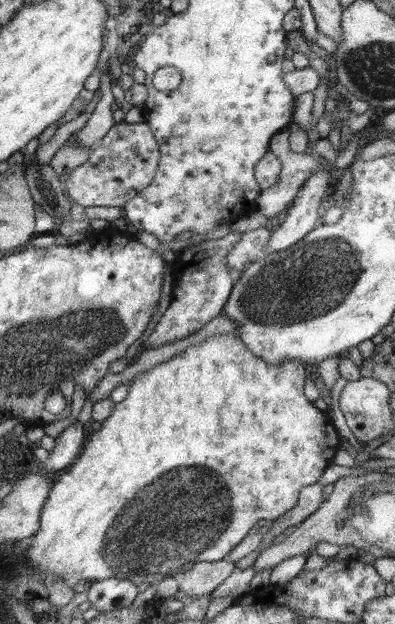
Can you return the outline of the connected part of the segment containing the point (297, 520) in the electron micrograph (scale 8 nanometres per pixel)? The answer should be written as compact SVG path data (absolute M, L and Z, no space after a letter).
M317 482L313 486L304 486L298 504L285 513L283 517L270 522L270 529L262 535L259 553L273 544L274 537L283 534L290 526L302 524L306 517L311 516L325 500L323 496L323 485Z

